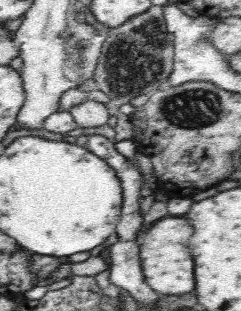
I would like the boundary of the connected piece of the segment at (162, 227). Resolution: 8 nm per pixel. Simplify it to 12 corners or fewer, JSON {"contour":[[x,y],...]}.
{"contour":[[155,221],[143,241],[143,273],[167,295],[195,289],[193,227]]}

